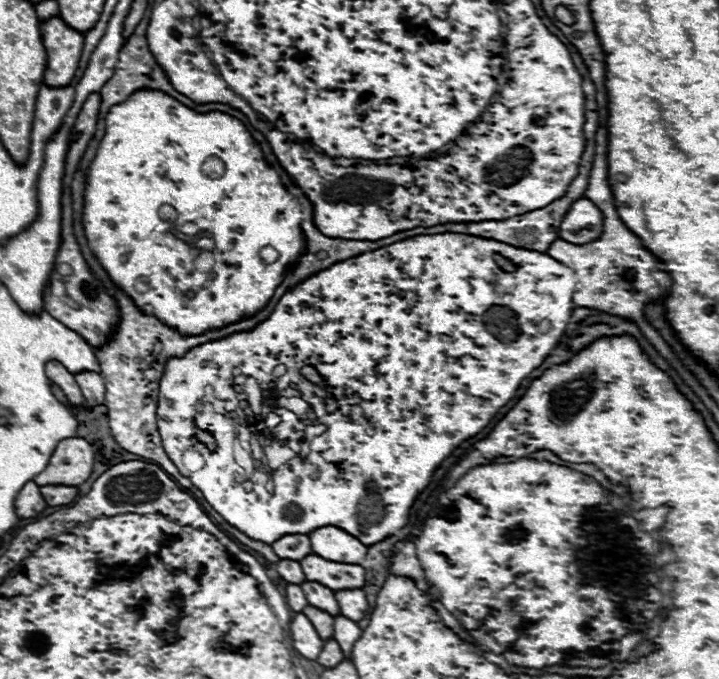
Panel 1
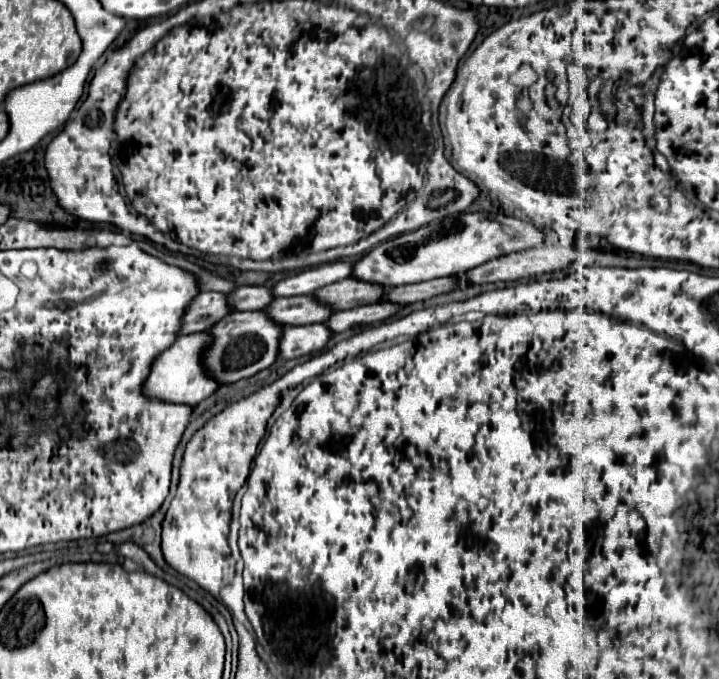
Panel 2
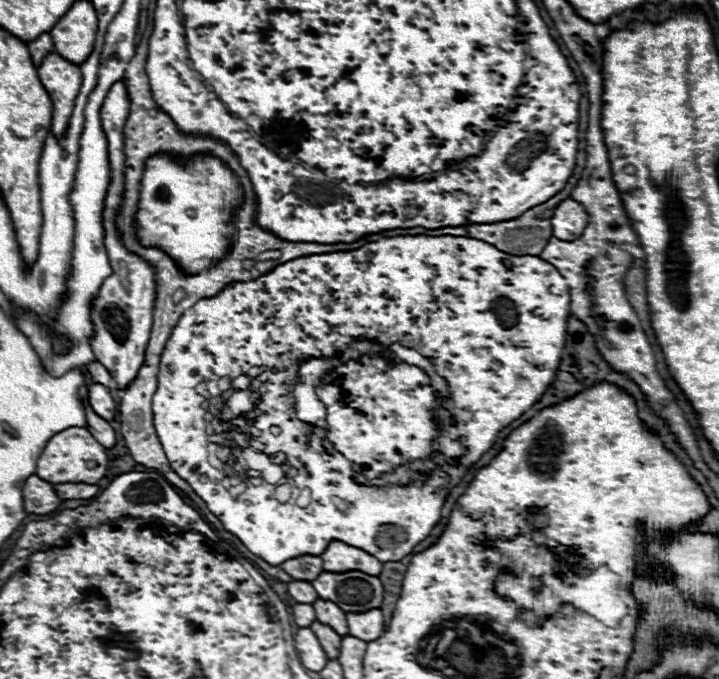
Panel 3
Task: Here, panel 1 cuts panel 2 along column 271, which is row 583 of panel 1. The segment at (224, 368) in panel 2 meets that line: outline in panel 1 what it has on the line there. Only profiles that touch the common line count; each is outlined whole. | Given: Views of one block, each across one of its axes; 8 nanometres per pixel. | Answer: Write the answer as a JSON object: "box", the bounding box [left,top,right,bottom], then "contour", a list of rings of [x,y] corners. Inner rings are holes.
{"box":[300,554,366,590],"contour":[[[310,554],[300,562],[306,580],[318,582],[322,586],[328,586],[330,590],[362,590],[366,572],[358,564],[340,564],[324,560],[316,554]]]}

